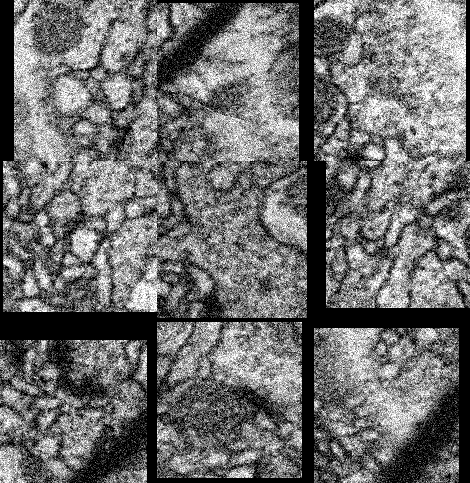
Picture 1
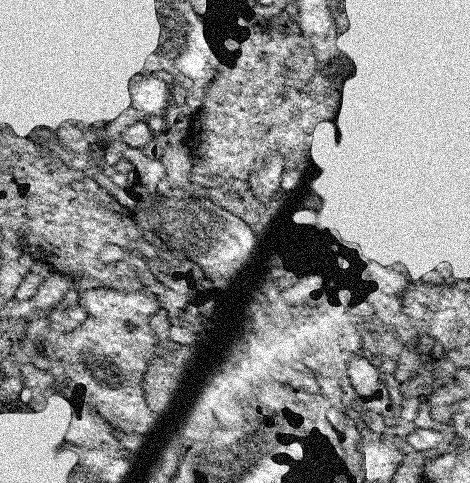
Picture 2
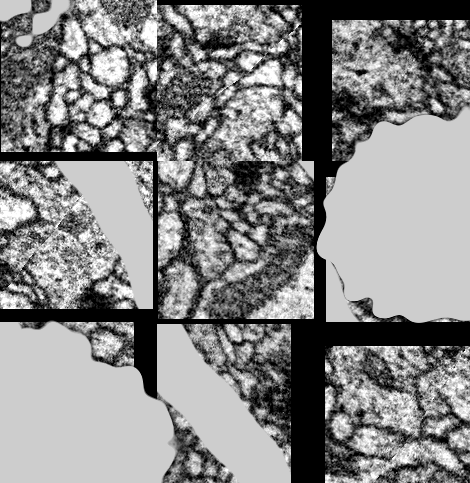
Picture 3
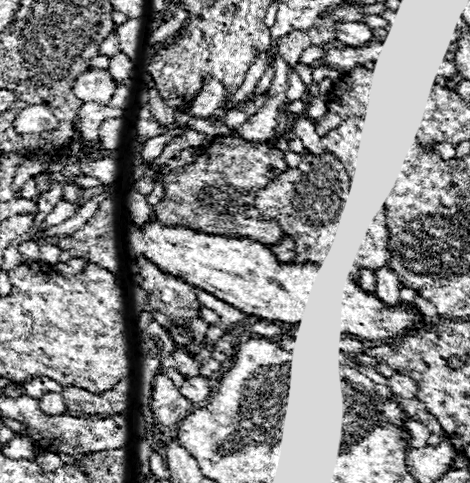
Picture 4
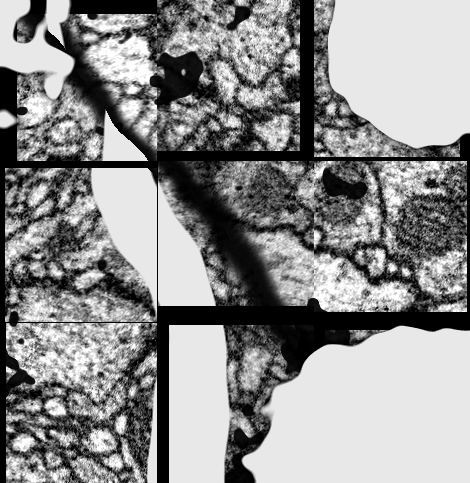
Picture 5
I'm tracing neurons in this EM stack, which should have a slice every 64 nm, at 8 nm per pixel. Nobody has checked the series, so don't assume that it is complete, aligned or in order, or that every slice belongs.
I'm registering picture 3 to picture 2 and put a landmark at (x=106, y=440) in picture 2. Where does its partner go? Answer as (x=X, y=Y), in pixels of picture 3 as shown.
(x=388, y=444)

